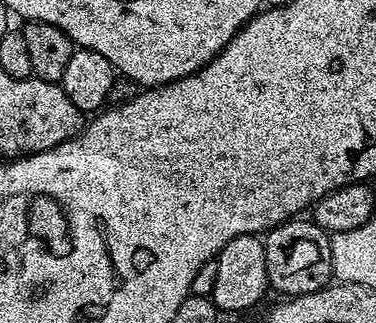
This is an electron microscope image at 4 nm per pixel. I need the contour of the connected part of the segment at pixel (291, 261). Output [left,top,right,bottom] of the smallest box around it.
[263,219,333,298]

